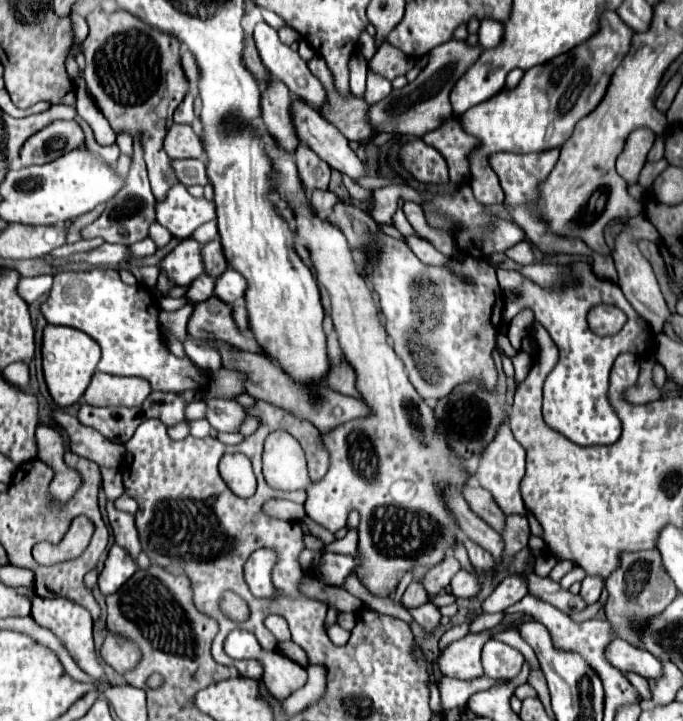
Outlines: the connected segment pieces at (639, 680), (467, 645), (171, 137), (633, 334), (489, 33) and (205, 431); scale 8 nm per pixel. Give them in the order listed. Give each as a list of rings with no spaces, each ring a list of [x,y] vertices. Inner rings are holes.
[[[629,673],[627,679],[629,679],[629,683],[639,691],[641,699],[643,699],[645,703],[649,703],[649,701],[651,701],[651,691],[649,691],[649,683],[647,683],[647,679],[641,677],[641,675],[635,675],[635,673]]]
[[[499,624],[493,629],[481,631],[481,633],[469,633],[459,641],[449,643],[445,649],[439,653],[439,671],[445,677],[455,677],[455,679],[475,679],[483,675],[481,667],[481,649],[485,641],[493,635],[507,630],[509,626]]]
[[[171,125],[165,137],[165,151],[171,159],[201,157],[203,145],[189,125]]]
[[[569,263],[561,279],[559,287],[547,289],[517,271],[499,269],[501,289],[515,293],[515,301],[505,303],[503,319],[511,321],[519,311],[531,309],[535,321],[549,331],[551,339],[559,347],[559,363],[549,373],[543,389],[545,423],[577,445],[610,445],[617,441],[622,431],[621,422],[607,397],[613,361],[619,353],[633,353],[639,359],[647,359],[651,329],[637,313],[631,313],[631,305],[623,297],[621,289],[611,281],[599,279],[589,263]],[[599,303],[613,303],[627,315],[627,323],[617,335],[599,337],[589,329],[587,313]]]
[[[483,19],[480,22],[478,35],[478,45],[481,49],[489,49],[489,47],[497,47],[503,38],[503,24],[491,19]]]
[[[197,419],[197,421],[187,421],[189,425],[189,433],[193,437],[217,437],[217,431],[205,421],[205,419]]]

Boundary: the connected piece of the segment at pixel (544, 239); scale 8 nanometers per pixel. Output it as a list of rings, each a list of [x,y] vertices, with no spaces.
[[[559,147],[541,151],[541,153],[527,153],[527,155],[515,155],[515,153],[495,153],[491,155],[491,167],[499,175],[501,187],[505,191],[505,205],[511,215],[511,219],[527,233],[527,237],[533,237],[533,247],[537,247],[543,255],[589,255],[591,249],[585,247],[579,239],[565,239],[555,233],[551,233],[543,221],[539,221],[533,211],[531,203],[537,199],[537,185],[551,173],[559,159]]]

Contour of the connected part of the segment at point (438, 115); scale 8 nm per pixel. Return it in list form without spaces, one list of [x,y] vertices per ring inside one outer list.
[[[449,41],[443,45],[437,45],[427,55],[427,65],[419,71],[417,79],[410,82],[403,89],[393,89],[383,101],[369,105],[367,119],[371,121],[371,127],[377,133],[401,133],[401,135],[415,135],[421,137],[427,131],[437,129],[449,115],[451,115],[451,103],[449,93],[457,79],[465,73],[473,61],[477,61],[481,49],[469,47],[465,41]]]

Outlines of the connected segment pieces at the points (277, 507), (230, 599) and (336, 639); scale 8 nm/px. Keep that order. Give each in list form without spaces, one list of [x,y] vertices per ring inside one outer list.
[[[269,499],[269,503],[265,503],[265,513],[275,519],[301,519],[305,509],[303,505],[291,503],[287,499]]]
[[[233,593],[221,595],[221,611],[225,611],[225,615],[229,615],[229,619],[233,621],[249,619],[247,603],[239,595],[233,595]]]
[[[331,625],[331,627],[327,629],[327,635],[329,635],[329,639],[331,639],[333,643],[337,643],[337,645],[345,645],[345,643],[349,641],[351,633],[347,631],[347,629],[339,627],[339,625]]]

